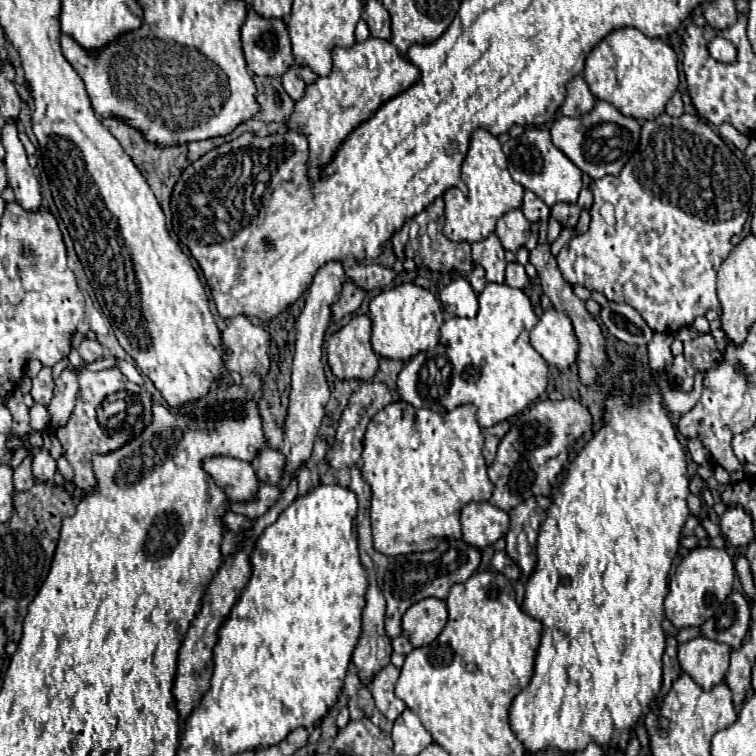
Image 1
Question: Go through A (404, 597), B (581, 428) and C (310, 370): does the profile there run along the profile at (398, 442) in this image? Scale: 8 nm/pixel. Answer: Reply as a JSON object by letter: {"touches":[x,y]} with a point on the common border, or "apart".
{"A":{"touches":[429,550]},"B":{"touches":[491,483]},"C":"apart"}

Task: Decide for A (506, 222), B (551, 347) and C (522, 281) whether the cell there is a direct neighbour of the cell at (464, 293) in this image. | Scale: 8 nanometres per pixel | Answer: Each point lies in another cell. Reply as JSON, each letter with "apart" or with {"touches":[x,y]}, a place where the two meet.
{"A":"apart","B":"apart","C":"apart"}

